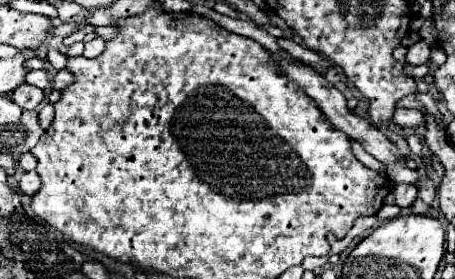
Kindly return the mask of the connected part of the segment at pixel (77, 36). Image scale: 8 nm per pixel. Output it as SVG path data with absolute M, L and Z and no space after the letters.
M83 25L77 31L75 31L71 35L67 36L66 38L64 38L63 44L66 47L69 47L72 44L74 44L75 42L80 42L83 40L84 36L87 33L93 32L94 29L95 29L95 26L93 26L93 25Z

